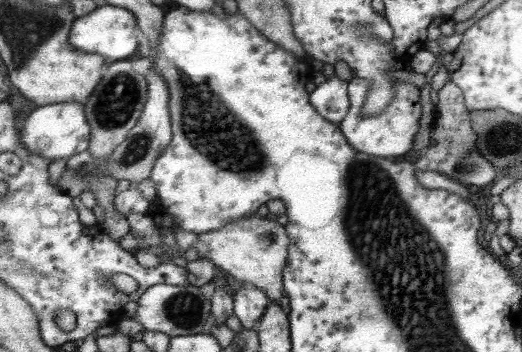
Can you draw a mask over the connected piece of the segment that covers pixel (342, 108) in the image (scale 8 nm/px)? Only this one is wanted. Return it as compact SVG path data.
M336 75L317 86L312 100L318 114L324 114L324 118L330 123L343 122L349 113L349 94L346 94L349 82L341 80Z

